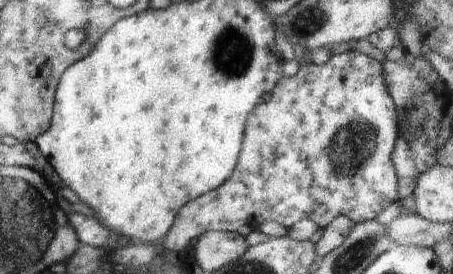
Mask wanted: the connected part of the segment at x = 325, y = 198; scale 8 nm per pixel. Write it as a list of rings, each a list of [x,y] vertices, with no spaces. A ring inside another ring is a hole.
[[[354,49],[345,52],[338,51],[334,56],[329,57],[328,61],[322,65],[308,62],[300,65],[298,73],[293,76],[282,76],[280,81],[274,86],[271,91],[270,101],[267,103],[260,101],[256,104],[256,111],[252,111],[246,119],[246,133],[244,133],[244,143],[242,143],[242,153],[238,159],[238,167],[234,169],[234,173],[228,177],[228,183],[224,181],[218,189],[186,203],[178,215],[176,221],[172,224],[170,231],[162,239],[163,247],[168,251],[180,252],[186,249],[188,245],[193,244],[204,232],[210,230],[220,230],[223,232],[234,232],[241,225],[249,225],[256,228],[259,224],[265,221],[274,221],[282,227],[292,227],[294,223],[300,219],[308,218],[314,221],[319,228],[325,228],[335,217],[349,217],[356,224],[374,220],[386,207],[398,201],[397,187],[398,178],[395,172],[394,164],[392,163],[391,153],[393,152],[396,138],[398,137],[398,120],[395,103],[392,96],[388,93],[387,83],[383,72],[383,65],[372,57],[358,52]]]

